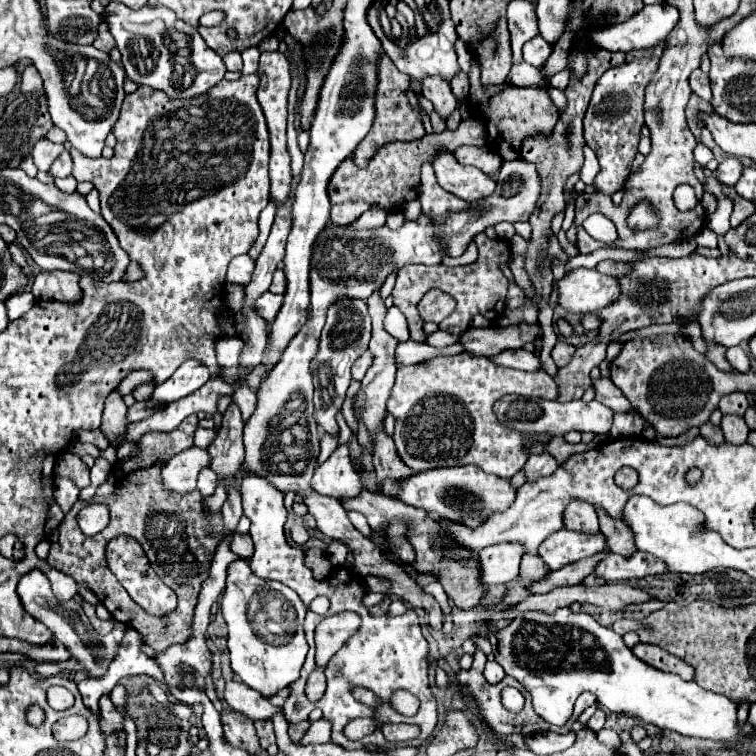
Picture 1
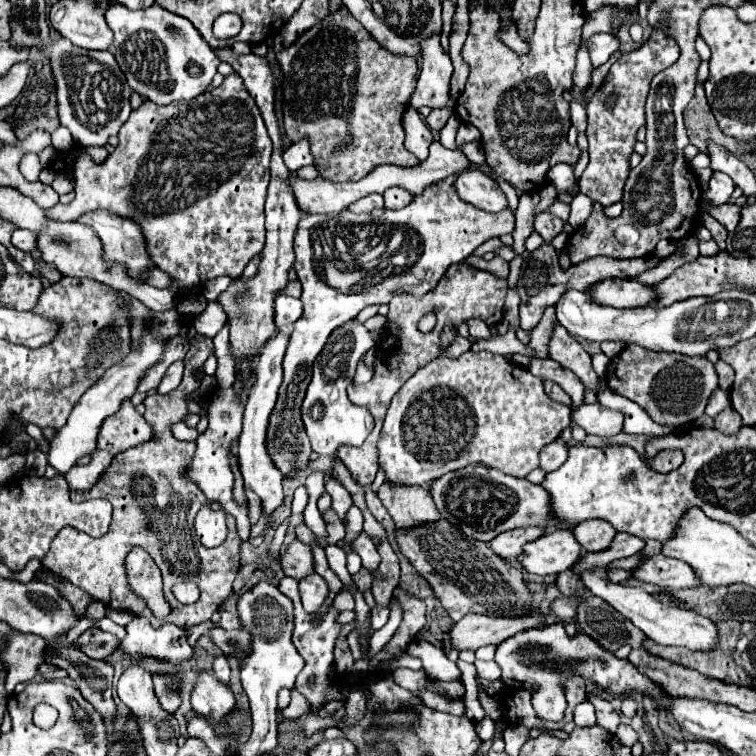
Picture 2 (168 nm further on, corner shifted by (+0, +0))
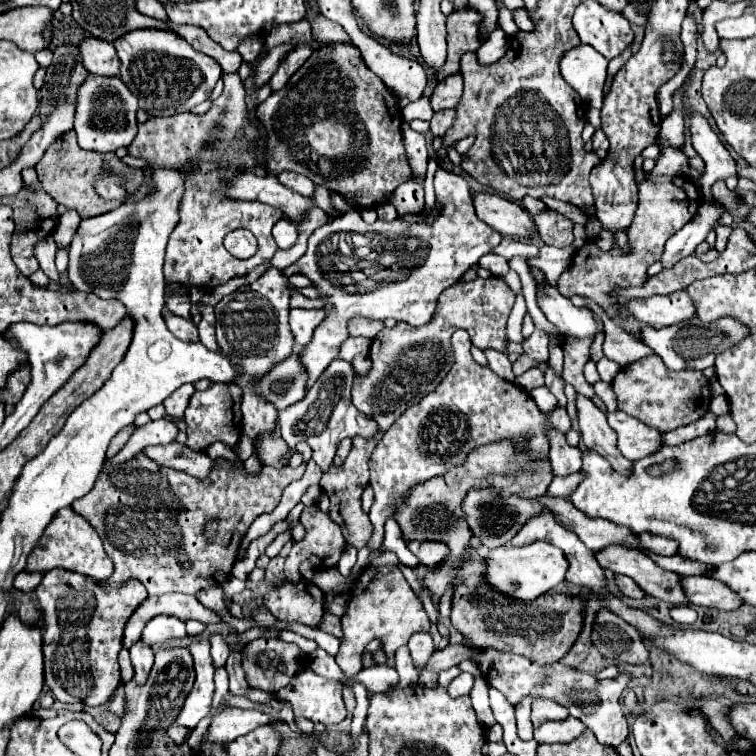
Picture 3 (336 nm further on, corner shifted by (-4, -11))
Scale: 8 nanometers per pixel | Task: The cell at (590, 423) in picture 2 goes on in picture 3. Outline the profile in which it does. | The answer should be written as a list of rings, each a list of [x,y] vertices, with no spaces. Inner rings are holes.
[[[617,411],[617,413],[607,413],[611,429],[619,437],[619,451],[623,457],[629,461],[637,461],[643,457],[649,457],[657,453],[663,447],[663,435],[659,429],[649,427],[641,423],[639,419]]]

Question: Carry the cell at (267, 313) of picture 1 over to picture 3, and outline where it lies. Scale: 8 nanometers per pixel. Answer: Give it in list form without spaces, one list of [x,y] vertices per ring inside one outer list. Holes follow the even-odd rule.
[[[291,309],[291,315],[289,315],[289,325],[291,325],[291,331],[295,335],[295,343],[305,347],[311,343],[311,337],[313,337],[313,331],[315,327],[327,317],[327,313],[323,309]]]

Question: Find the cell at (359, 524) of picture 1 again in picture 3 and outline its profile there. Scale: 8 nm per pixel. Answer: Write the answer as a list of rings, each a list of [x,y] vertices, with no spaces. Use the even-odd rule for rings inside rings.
[[[335,359],[325,371],[323,375],[315,381],[315,385],[309,389],[307,397],[287,409],[283,409],[279,413],[279,431],[283,441],[289,447],[295,447],[299,441],[305,441],[311,449],[313,449],[313,461],[327,471],[333,463],[335,457],[335,449],[337,443],[345,437],[355,437],[355,435],[363,435],[363,437],[371,437],[375,435],[377,427],[373,419],[367,419],[367,415],[359,413],[353,403],[351,403],[351,375],[353,375],[353,367],[347,361]]]

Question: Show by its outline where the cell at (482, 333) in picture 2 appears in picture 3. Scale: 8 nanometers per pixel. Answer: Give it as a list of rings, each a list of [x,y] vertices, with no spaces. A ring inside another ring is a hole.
[[[485,351],[485,355],[489,359],[491,371],[495,371],[505,381],[515,381],[515,373],[511,371],[511,363],[509,363],[507,355],[499,355],[499,351]]]

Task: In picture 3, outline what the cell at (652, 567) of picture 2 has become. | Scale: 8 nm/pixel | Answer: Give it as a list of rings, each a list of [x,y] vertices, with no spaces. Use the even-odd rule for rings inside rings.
[[[683,577],[683,587],[687,587],[687,597],[691,599],[693,605],[735,611],[745,603],[725,583],[713,577]]]

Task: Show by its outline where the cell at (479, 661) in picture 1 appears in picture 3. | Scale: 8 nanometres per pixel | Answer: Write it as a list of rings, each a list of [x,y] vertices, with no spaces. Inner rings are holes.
[[[535,699],[531,705],[531,723],[533,727],[539,727],[545,721],[559,721],[567,719],[569,713],[565,707],[559,707],[559,703],[551,703],[547,699]]]

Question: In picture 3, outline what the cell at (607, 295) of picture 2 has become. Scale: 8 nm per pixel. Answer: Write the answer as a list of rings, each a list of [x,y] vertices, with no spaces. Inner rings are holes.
[[[685,291],[675,295],[655,295],[651,299],[635,299],[627,305],[627,311],[651,327],[677,325],[697,313],[691,297]]]

